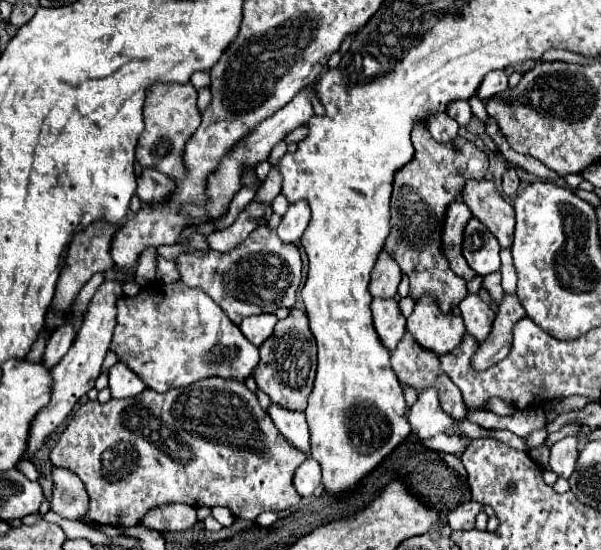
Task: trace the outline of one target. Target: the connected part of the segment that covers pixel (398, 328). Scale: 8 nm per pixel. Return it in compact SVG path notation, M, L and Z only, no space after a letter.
M375 297L371 301L371 311L373 311L373 323L379 337L393 351L405 333L405 317L399 309L399 303L395 299Z

